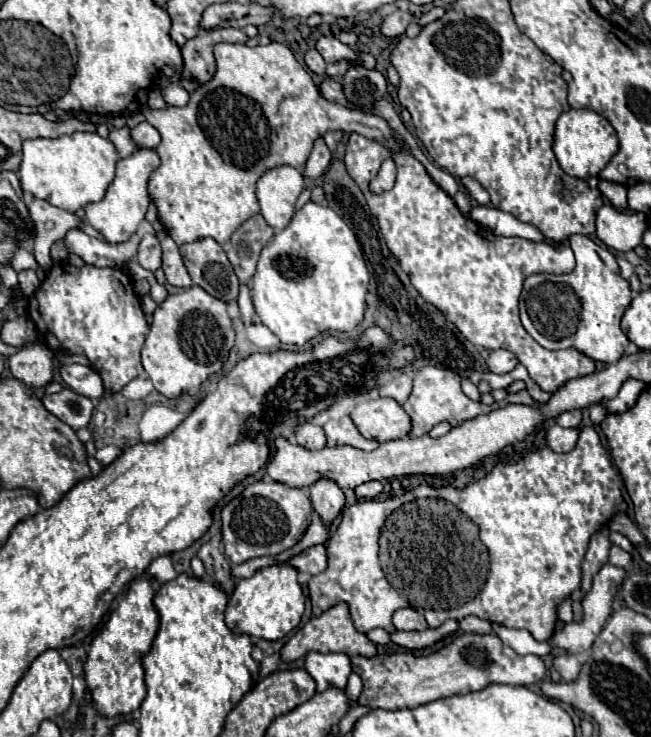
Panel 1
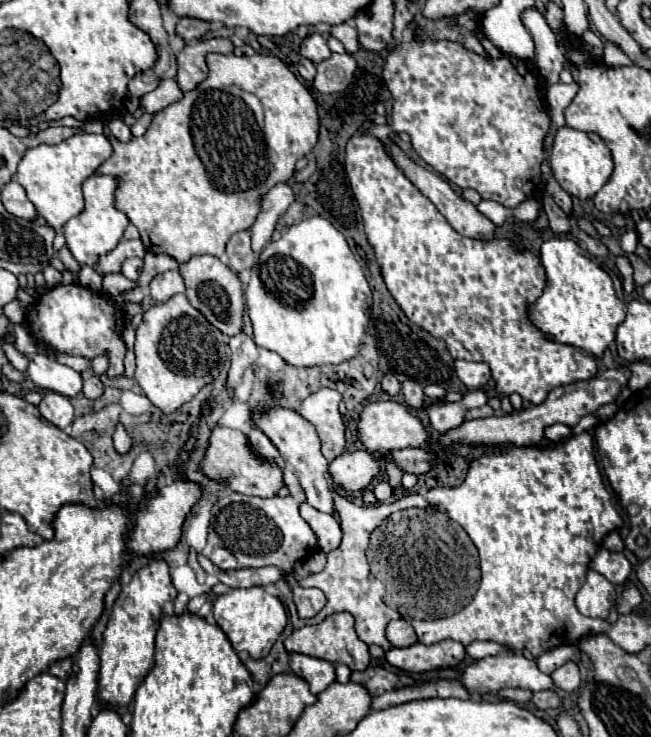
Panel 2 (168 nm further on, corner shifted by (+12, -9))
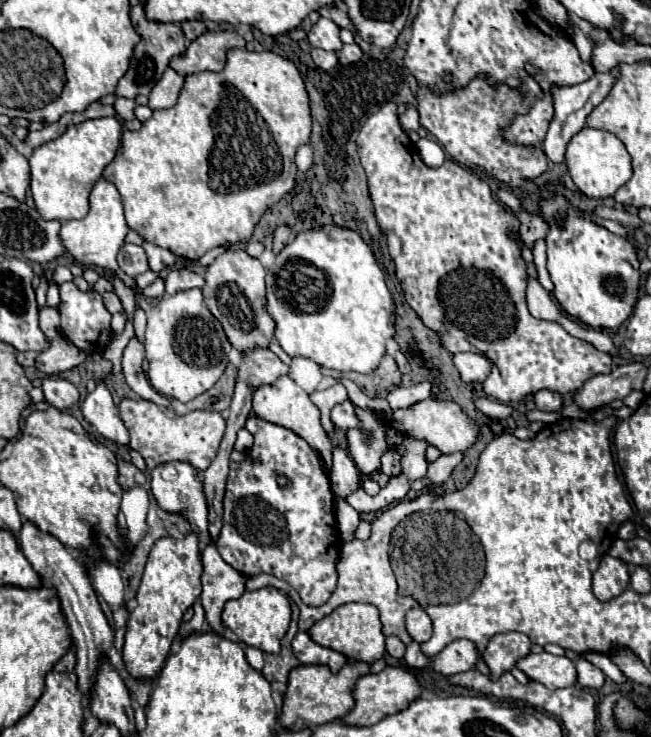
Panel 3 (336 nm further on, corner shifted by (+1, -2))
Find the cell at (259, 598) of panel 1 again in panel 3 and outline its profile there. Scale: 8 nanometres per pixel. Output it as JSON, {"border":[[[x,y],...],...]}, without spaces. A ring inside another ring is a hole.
{"border":[[[259,588],[259,590],[253,590],[253,592],[247,590],[247,592],[243,592],[241,598],[229,600],[225,604],[223,614],[221,614],[221,620],[235,634],[239,634],[239,638],[247,646],[255,646],[255,648],[259,648],[263,652],[277,654],[279,652],[281,638],[289,630],[291,604],[289,604],[289,598],[283,592],[279,592],[277,588]]]}

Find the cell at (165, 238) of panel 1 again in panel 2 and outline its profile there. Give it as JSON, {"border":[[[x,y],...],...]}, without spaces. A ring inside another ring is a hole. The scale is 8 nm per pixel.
{"border":[[[178,271],[160,273],[160,275],[156,275],[154,281],[150,283],[150,297],[152,297],[156,303],[164,303],[164,301],[168,301],[172,295],[184,293],[184,291],[186,291],[184,279],[180,277]]]}

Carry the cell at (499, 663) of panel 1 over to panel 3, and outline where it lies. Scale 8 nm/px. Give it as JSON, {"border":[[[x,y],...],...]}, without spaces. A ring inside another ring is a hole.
{"border":[[[547,652],[527,654],[517,662],[517,668],[547,688],[567,688],[577,682],[575,664],[567,656],[553,656]]]}

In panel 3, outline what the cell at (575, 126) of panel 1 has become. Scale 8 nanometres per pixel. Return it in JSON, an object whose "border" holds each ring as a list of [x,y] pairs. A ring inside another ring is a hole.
{"border":[[[587,126],[583,130],[579,130],[567,144],[565,164],[569,168],[569,174],[575,182],[575,186],[589,198],[613,196],[617,192],[617,188],[623,186],[633,174],[631,158],[623,146],[623,142],[607,130],[597,130],[597,128],[587,128]]]}

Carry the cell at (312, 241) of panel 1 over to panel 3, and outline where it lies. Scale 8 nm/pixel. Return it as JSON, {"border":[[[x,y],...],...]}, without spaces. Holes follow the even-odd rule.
{"border":[[[323,224],[299,232],[267,270],[267,312],[275,320],[275,338],[289,356],[305,356],[323,368],[367,374],[385,354],[385,342],[395,334],[395,304],[385,286],[383,272],[363,238],[337,224]]]}

